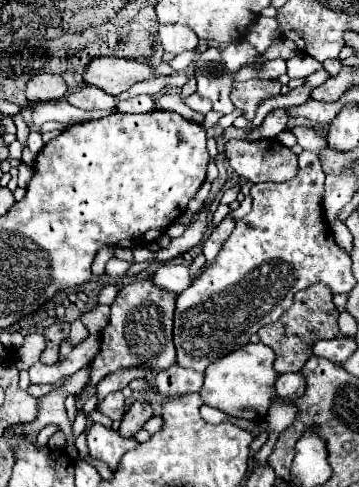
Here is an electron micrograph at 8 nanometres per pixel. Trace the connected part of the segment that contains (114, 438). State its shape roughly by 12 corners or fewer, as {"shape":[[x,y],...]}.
{"shape":[[99,423],[87,431],[93,459],[117,471],[121,457],[135,449],[135,439]]}

